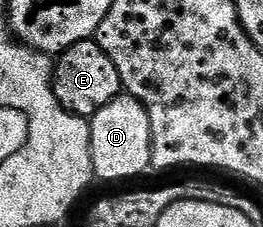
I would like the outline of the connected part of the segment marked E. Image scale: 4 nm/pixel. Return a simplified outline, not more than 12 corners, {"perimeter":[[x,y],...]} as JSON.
{"perimeter":[[94,38],[54,60],[49,85],[70,115],[90,120],[123,91]]}

